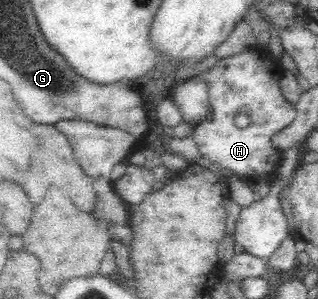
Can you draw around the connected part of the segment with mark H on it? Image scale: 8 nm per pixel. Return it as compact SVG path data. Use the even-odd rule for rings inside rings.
M245 50L219 58L213 68L195 78L208 84L209 103L213 112L213 120L196 124L192 128L191 136L200 155L241 178L267 179L269 174L276 172L282 157L273 145L273 136L296 118L296 106L283 97L279 87L283 78L279 62L259 52ZM240 111L247 111L251 119L245 128L237 127L233 121Z

